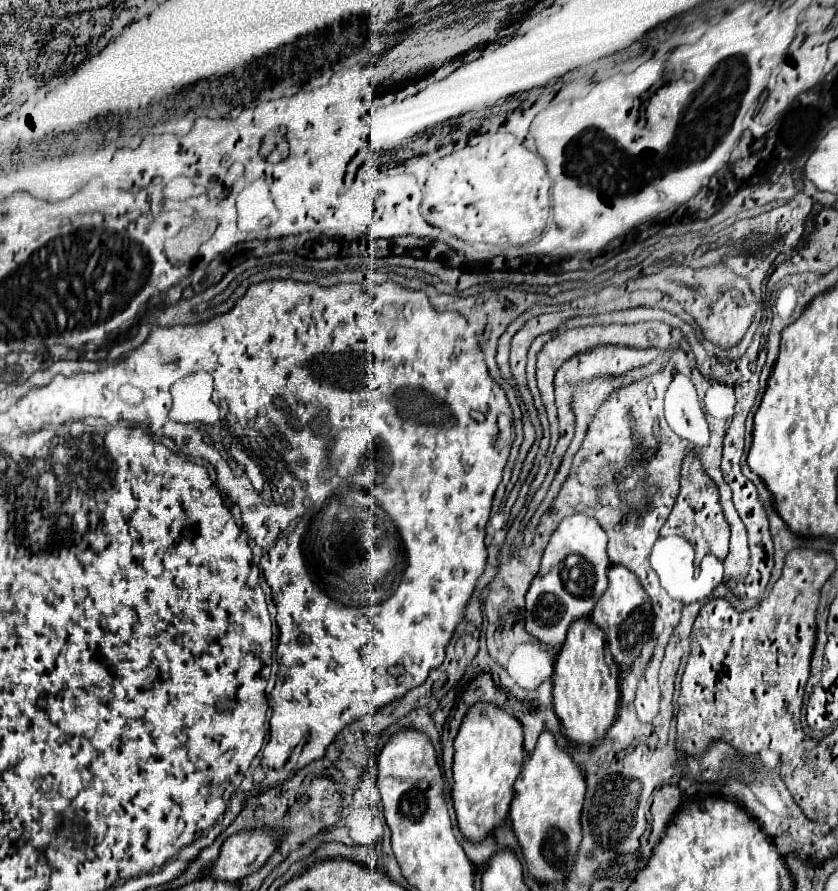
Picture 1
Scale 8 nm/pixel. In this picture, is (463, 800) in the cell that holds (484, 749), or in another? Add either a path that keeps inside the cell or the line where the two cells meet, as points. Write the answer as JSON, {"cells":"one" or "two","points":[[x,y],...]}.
{"cells":"one","points":[[471,789]]}

